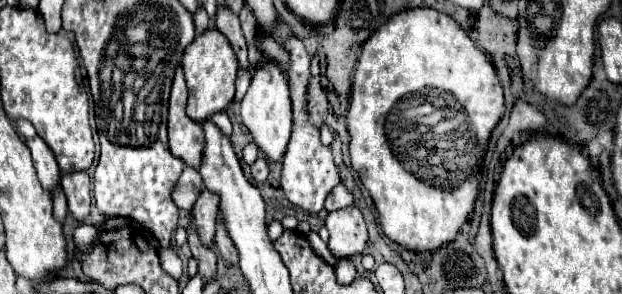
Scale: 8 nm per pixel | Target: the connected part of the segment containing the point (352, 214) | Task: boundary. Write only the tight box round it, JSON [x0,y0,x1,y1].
[326,206,368,258]

